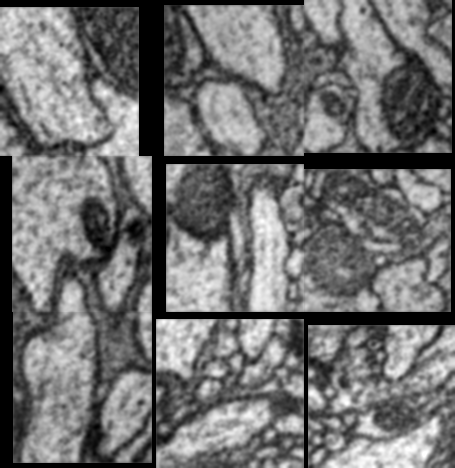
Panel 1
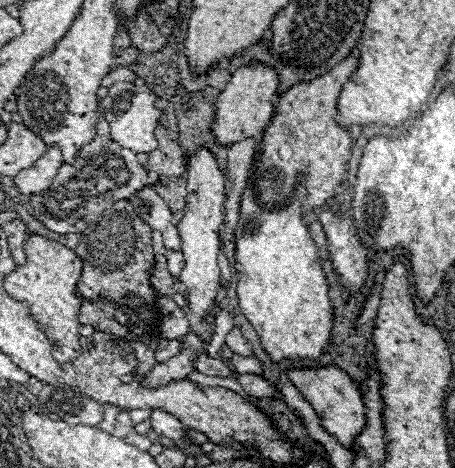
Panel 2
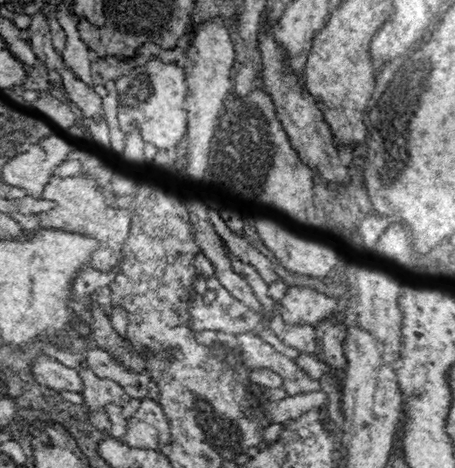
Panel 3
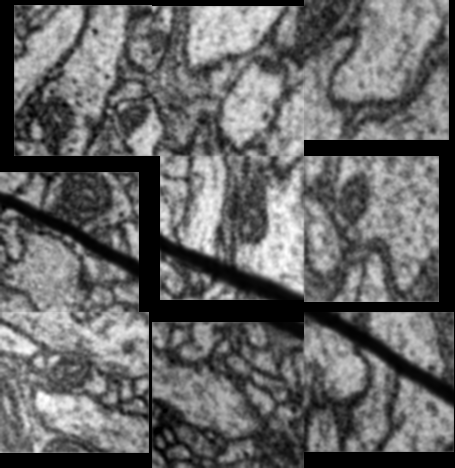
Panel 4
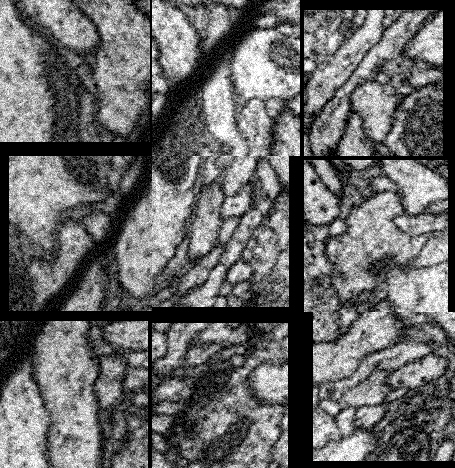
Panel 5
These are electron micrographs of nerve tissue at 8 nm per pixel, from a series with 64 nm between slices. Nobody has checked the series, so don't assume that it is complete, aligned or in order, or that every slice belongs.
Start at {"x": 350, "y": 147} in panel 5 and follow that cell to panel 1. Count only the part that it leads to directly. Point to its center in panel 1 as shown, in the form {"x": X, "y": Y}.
{"x": 428, "y": 199}

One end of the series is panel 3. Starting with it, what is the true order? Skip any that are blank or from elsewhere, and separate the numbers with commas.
3, 5, 4, 2, 1

